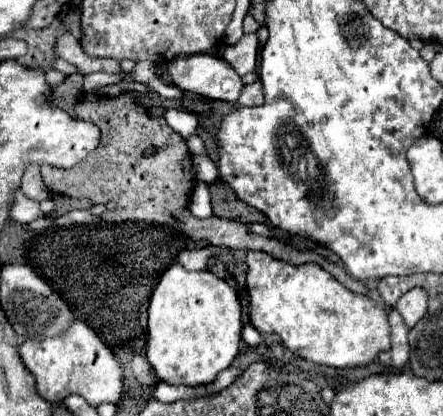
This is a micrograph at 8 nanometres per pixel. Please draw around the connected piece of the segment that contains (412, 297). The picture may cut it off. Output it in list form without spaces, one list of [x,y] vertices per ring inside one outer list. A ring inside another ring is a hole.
[[[413,287],[397,301],[395,309],[403,317],[405,325],[411,329],[427,311],[427,291],[423,291],[421,287]]]

